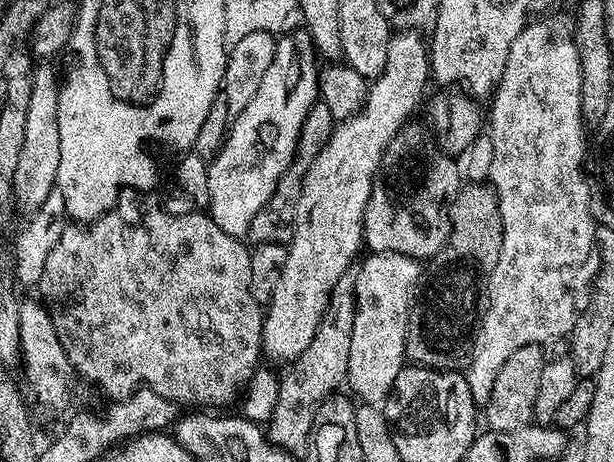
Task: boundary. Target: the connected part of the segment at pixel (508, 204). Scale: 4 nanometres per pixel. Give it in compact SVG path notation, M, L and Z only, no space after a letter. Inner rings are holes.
M531 21L523 28L523 32L513 41L509 49L509 61L505 61L505 69L498 83L495 85L491 103L491 115L489 111L489 134L493 141L493 165L489 176L490 186L494 187L499 198L499 208L501 209L501 229L503 230L503 240L501 241L501 257L497 257L497 269L493 269L493 277L489 281L487 290L487 308L483 314L483 320L479 323L479 332L475 338L475 348L471 354L469 365L465 369L469 389L473 393L473 401L476 405L486 405L493 391L493 381L497 381L497 373L517 349L525 349L525 345L547 345L550 339L559 339L570 336L575 316L577 314L577 303L575 307L575 295L571 292L571 286L575 283L575 274L587 263L587 258L592 258L595 242L595 228L597 226L593 216L591 216L591 185L588 172L583 171L583 158L587 155L587 131L583 110L581 109L581 57L575 47L574 38L562 35L559 31L554 31L543 21Z

